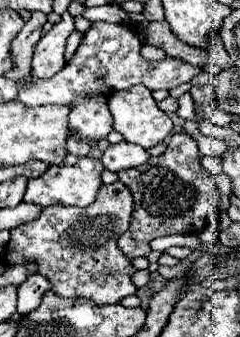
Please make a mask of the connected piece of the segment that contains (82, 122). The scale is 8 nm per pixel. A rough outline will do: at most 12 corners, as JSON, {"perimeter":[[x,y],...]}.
{"perimeter":[[95,22],[25,106],[69,106],[67,152],[113,128],[107,100],[143,84],[171,90],[203,70],[149,62],[137,28]]}

